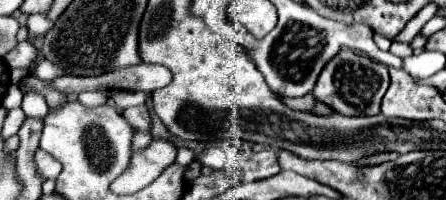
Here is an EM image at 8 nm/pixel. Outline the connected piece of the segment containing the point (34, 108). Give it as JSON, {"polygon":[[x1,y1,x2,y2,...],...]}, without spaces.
{"polygon":[[25,90,23,92,23,104,21,104,21,108,23,108,23,112,27,116,33,116,33,118,45,118,45,114,49,110,45,98,39,92,35,92,35,90]]}

